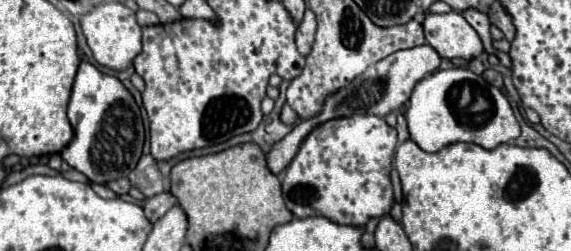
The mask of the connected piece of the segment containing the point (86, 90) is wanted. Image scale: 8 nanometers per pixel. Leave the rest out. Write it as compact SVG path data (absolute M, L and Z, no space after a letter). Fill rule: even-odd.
M81 63L71 101L69 101L69 121L75 129L75 139L61 151L61 157L79 173L83 173L91 183L107 185L109 181L117 181L123 177L129 177L129 173L135 169L141 149L143 149L143 121L137 103L133 101L131 93L123 87L123 83L117 77L107 77L101 71L97 71L91 63Z

